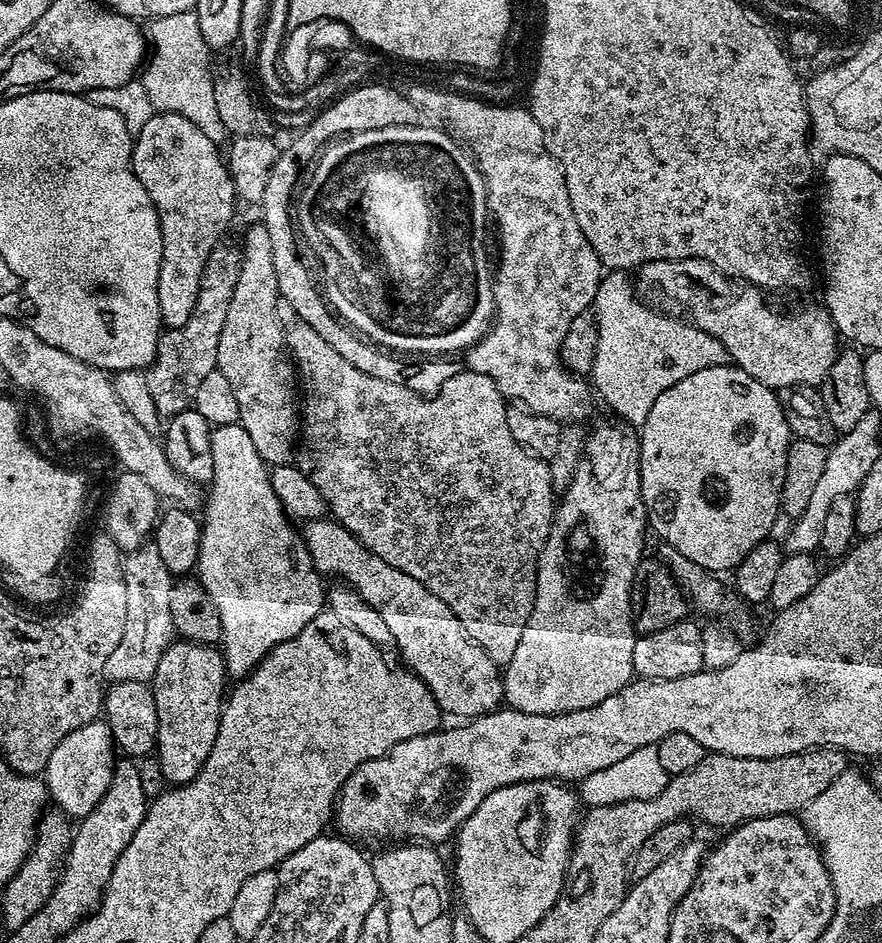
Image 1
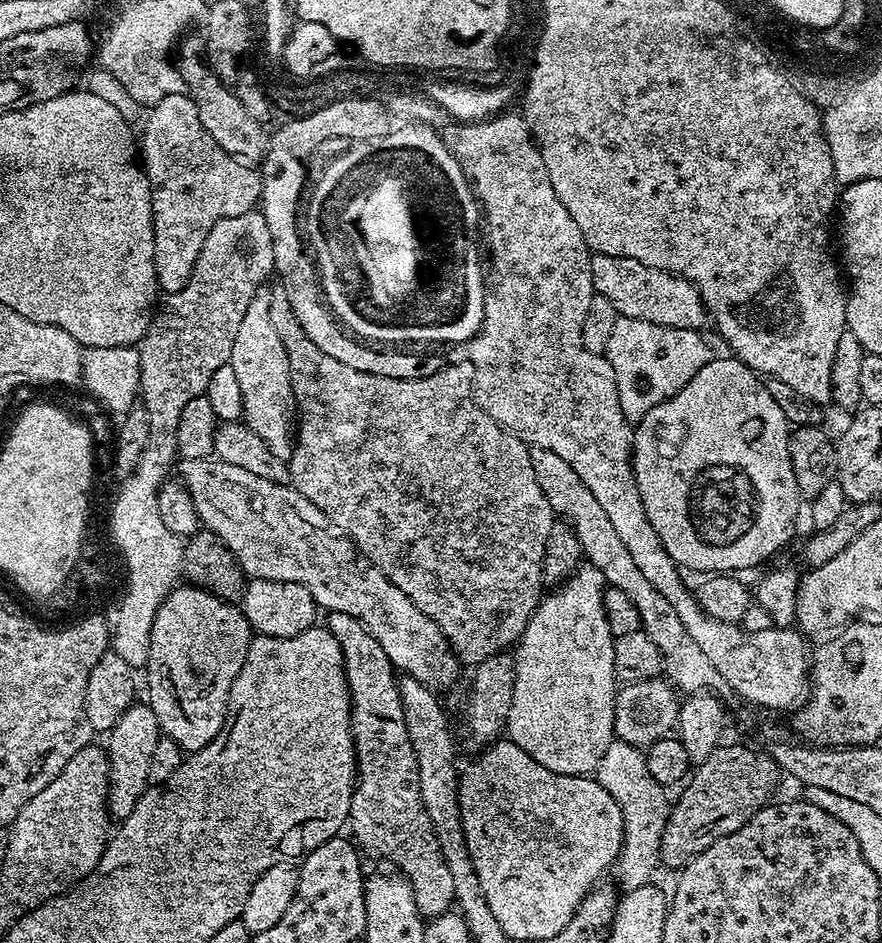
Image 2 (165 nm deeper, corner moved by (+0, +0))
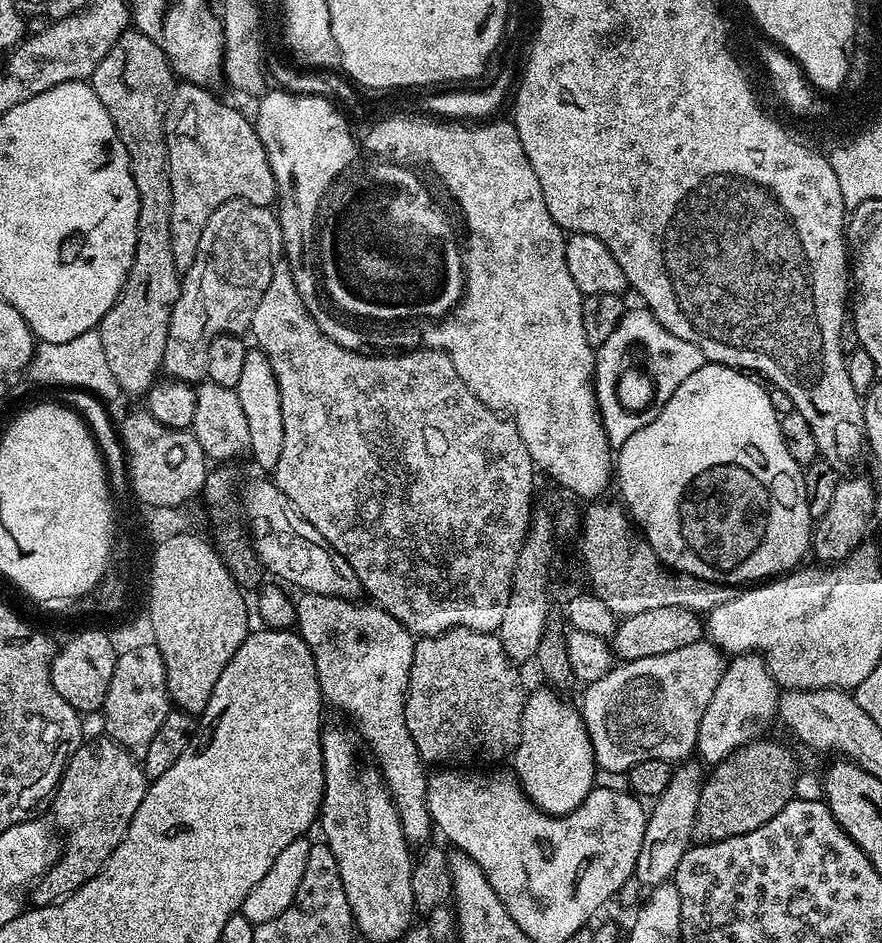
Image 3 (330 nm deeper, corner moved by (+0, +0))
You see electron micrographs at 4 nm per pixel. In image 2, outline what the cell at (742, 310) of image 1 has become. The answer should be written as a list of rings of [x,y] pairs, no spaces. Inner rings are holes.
[[[596,254],[592,257],[592,290],[602,298],[610,298],[614,310],[620,316],[634,318],[651,324],[661,324],[667,328],[690,328],[693,330],[703,329],[704,323],[709,323],[710,313],[704,307],[704,299],[700,291],[691,284],[685,276],[675,276],[666,270],[654,270],[654,266],[642,266],[634,258],[625,256],[611,256],[610,254]]]

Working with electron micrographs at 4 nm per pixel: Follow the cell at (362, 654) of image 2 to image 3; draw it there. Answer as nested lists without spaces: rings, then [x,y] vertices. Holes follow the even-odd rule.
[[[306,592],[297,597],[294,600],[295,627],[314,658],[321,697],[327,703],[329,700],[338,711],[345,712],[353,720],[351,723],[359,739],[366,745],[367,751],[368,748],[372,751],[371,759],[380,775],[384,777],[384,785],[388,787],[388,792],[392,795],[392,801],[398,810],[398,818],[402,822],[402,834],[409,845],[427,845],[428,835],[434,832],[430,810],[426,806],[429,773],[426,771],[424,761],[420,759],[418,746],[414,746],[414,738],[410,738],[404,705],[408,693],[410,662],[414,658],[417,637],[413,636],[410,630],[406,630],[406,626],[402,626],[402,622],[398,622],[398,618],[394,618],[385,608],[371,602],[356,604],[360,602],[355,599],[343,600],[340,596],[327,596],[313,592]]]

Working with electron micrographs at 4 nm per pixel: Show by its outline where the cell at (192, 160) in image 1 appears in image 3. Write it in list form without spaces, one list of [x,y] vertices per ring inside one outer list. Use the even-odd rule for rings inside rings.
[[[177,83],[164,119],[172,191],[170,250],[174,252],[174,266],[181,274],[194,262],[198,242],[202,242],[202,230],[206,230],[206,222],[210,222],[210,214],[214,214],[218,206],[231,200],[245,200],[254,206],[272,208],[278,200],[274,170],[270,170],[268,155],[262,146],[262,138],[258,138],[255,123],[249,117],[247,120],[238,109],[223,104],[216,95],[215,91],[197,84]]]

